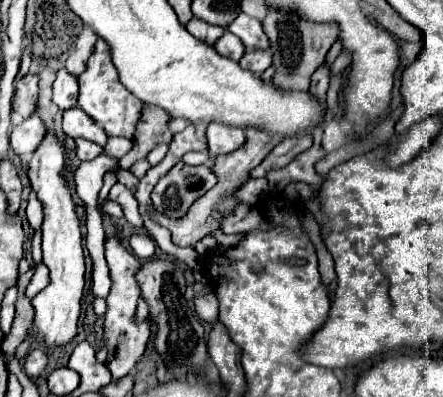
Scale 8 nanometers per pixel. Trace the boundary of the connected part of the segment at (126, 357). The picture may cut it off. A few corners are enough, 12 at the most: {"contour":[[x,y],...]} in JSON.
{"contour":[[104,218],[112,290],[106,298],[106,366],[130,374],[150,340],[152,322],[134,322],[140,260]]}

